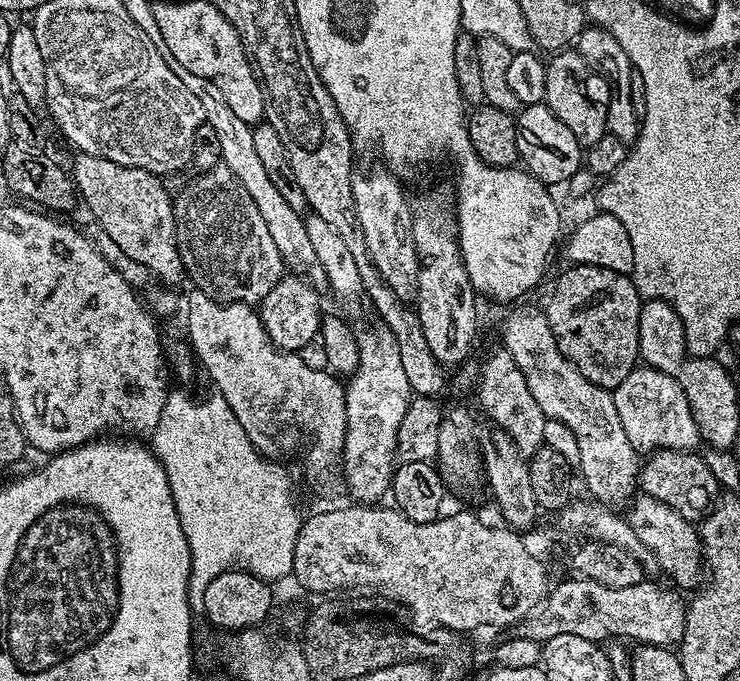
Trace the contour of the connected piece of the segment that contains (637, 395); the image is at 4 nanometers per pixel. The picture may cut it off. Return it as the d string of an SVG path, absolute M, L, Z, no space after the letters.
M638 366L626 374L626 379L618 387L611 389L611 394L614 410L618 410L618 418L626 430L626 438L630 438L630 446L634 446L637 453L651 454L661 448L687 452L701 443L686 394L668 374L647 366Z

